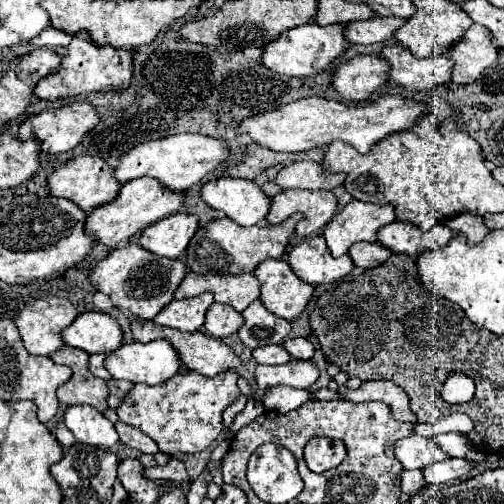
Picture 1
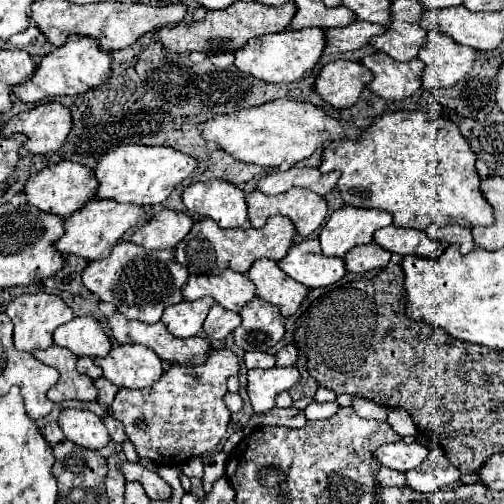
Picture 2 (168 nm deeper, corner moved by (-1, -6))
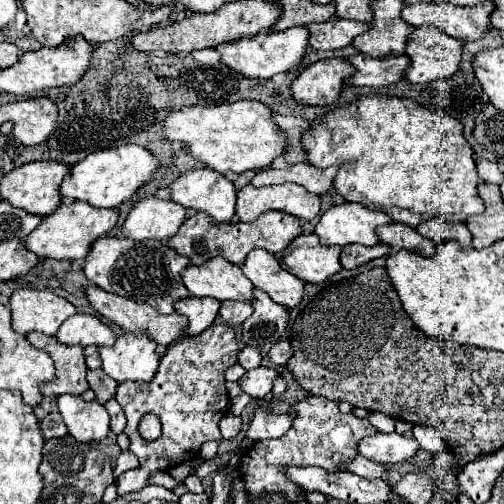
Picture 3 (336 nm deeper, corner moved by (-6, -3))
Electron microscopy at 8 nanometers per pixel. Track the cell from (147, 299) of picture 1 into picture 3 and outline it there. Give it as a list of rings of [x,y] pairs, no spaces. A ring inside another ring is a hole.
[[[101,237],[93,241],[83,263],[83,271],[91,283],[109,293],[135,299],[139,303],[151,303],[159,313],[173,313],[173,301],[191,295],[181,281],[181,271],[187,265],[187,257],[175,253],[157,239],[133,241],[125,237]]]

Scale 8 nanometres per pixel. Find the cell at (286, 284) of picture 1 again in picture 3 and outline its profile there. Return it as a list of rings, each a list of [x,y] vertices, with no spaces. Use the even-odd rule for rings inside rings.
[[[253,249],[243,261],[241,271],[257,289],[263,289],[275,303],[287,309],[299,305],[303,297],[303,281],[287,273],[273,253]]]

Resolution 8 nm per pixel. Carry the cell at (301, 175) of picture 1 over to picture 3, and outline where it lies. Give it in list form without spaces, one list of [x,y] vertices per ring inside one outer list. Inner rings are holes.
[[[297,163],[297,165],[285,165],[283,169],[263,169],[259,171],[253,179],[251,185],[255,187],[267,187],[267,185],[277,185],[277,183],[297,183],[305,187],[307,191],[321,195],[333,185],[337,169],[327,167],[327,169],[317,169],[309,163]]]

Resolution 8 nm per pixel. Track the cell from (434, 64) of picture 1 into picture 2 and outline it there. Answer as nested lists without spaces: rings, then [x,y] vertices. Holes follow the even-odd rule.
[[[376,52],[366,56],[362,64],[374,72],[370,90],[384,100],[404,100],[422,88],[424,64],[418,58],[398,62],[384,52]]]

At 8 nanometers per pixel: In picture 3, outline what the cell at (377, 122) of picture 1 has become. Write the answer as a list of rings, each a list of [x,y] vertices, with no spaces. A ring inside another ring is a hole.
[[[235,101],[223,105],[189,105],[179,111],[169,111],[163,123],[163,137],[167,141],[181,141],[187,153],[205,167],[225,173],[245,173],[249,169],[263,169],[281,157],[285,149],[283,133],[271,123],[271,109],[259,101]]]

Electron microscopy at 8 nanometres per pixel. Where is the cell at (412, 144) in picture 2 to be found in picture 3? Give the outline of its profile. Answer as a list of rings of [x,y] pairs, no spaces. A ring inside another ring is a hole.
[[[365,95],[357,101],[335,107],[319,117],[321,123],[311,123],[309,131],[301,137],[301,147],[307,153],[307,161],[315,167],[337,167],[333,179],[335,191],[345,201],[357,201],[373,211],[387,213],[393,221],[417,227],[435,215],[445,217],[451,223],[463,223],[467,217],[483,213],[483,201],[477,195],[477,167],[473,161],[473,149],[463,137],[463,125],[441,109],[427,109],[411,99]]]

